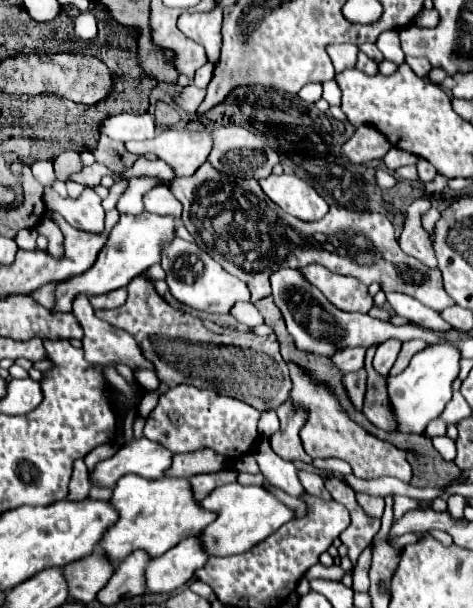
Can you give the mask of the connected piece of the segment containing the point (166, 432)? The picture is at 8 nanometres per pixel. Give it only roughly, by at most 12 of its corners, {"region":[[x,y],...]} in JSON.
{"region":[[181,383],[143,435],[173,453],[235,461],[257,441],[257,409]]}

